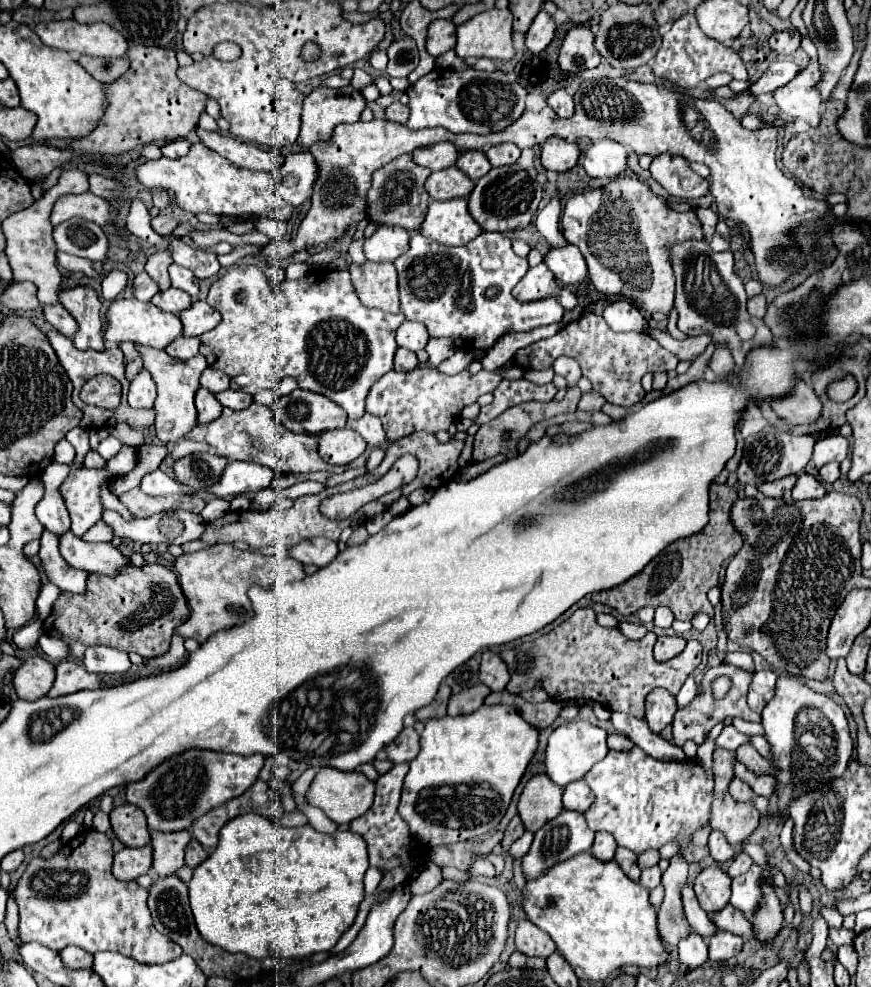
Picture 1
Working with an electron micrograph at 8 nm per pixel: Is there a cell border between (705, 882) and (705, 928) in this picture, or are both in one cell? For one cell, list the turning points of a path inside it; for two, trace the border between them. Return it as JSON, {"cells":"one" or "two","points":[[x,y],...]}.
{"cells":"two","points":[[693,888],[694,892],[696,893],[696,898],[700,903],[700,906],[710,915]]}

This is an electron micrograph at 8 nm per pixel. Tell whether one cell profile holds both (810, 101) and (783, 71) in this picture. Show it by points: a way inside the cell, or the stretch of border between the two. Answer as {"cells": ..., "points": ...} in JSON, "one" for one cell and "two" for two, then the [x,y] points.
{"cells":"two","points":[[774,93],[778,88],[781,88],[782,86],[788,84],[788,82],[791,82],[799,74],[799,71],[802,71],[802,68]]}

